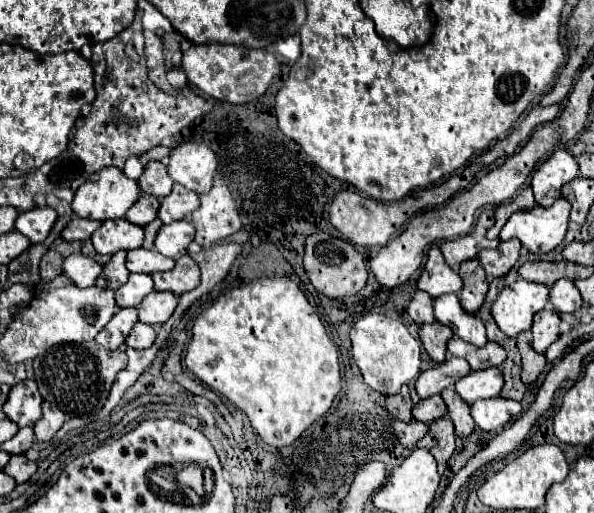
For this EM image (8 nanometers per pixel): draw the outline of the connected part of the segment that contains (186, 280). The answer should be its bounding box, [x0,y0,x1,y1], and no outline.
[151,255,201,295]

